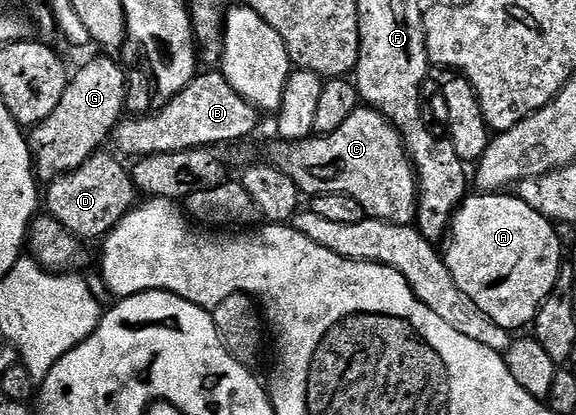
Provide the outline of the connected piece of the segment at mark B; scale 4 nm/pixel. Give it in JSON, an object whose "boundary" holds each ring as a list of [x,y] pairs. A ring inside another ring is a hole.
{"boundary":[[[201,73],[164,107],[147,115],[122,118],[115,128],[116,150],[122,156],[140,157],[233,143],[236,139],[247,138],[256,129],[257,118],[257,108],[251,106],[224,75]]]}

